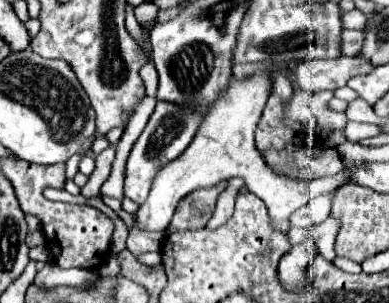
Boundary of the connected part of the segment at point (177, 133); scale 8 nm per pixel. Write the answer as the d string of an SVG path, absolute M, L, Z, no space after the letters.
M158 101L156 109L146 125L146 129L142 131L142 135L138 137L138 141L132 145L132 151L128 155L128 163L126 163L126 179L124 179L124 195L134 199L138 205L142 205L150 193L150 181L154 181L156 173L170 161L174 161L192 141L196 129L198 129L198 113L194 113L188 107L180 107L180 105L172 105L172 103L164 103Z

